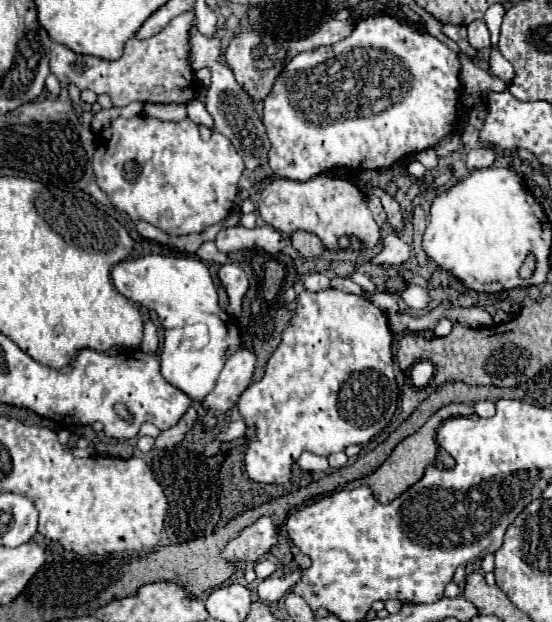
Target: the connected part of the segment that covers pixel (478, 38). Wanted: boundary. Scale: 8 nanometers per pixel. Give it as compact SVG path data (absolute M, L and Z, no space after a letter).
M476 20L468 24L468 42L474 50L490 48L490 32L482 20Z

